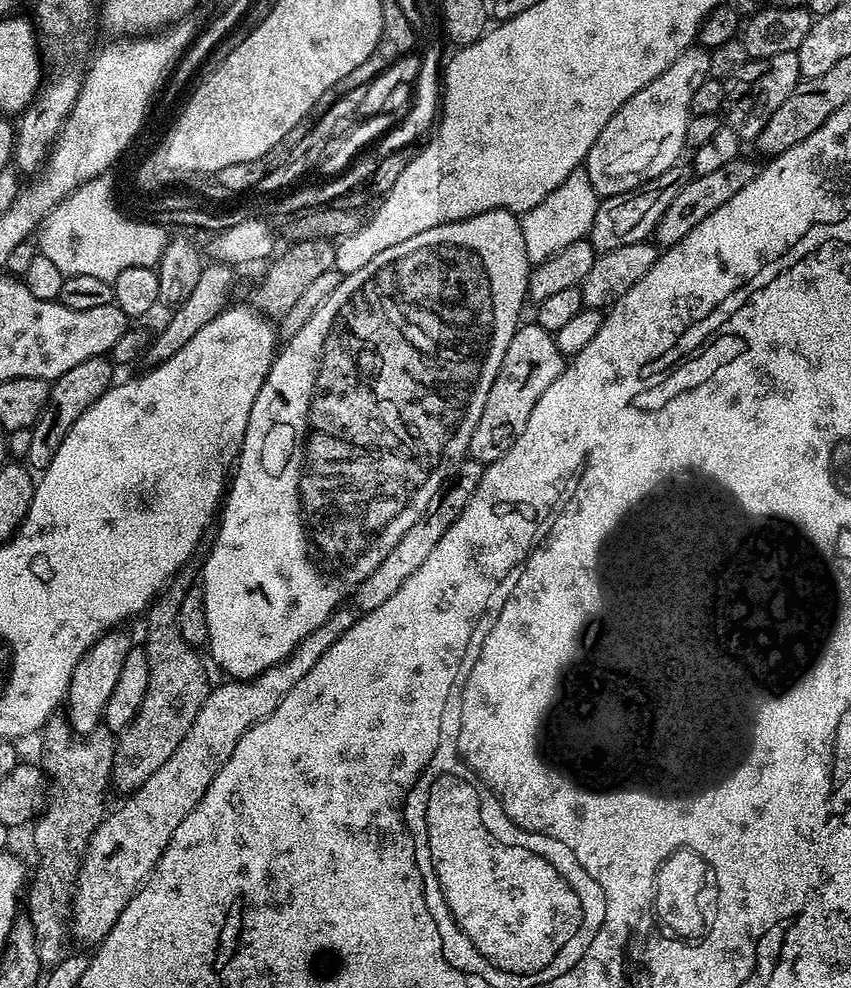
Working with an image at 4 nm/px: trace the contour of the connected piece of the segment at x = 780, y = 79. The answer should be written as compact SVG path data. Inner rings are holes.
M795 52L774 54L774 58L761 60L750 58L735 74L723 81L722 112L726 117L726 124L735 130L741 141L755 141L756 136L762 134L762 130L770 122L770 114L774 114L774 110L778 110L778 106L782 106L782 102L790 98L790 94L796 89L801 79Z

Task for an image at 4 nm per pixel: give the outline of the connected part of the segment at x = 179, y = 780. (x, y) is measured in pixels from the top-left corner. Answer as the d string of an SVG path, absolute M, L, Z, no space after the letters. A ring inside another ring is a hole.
M344 606L333 612L332 617L326 622L322 622L322 626L318 626L318 630L314 630L311 635L307 636L292 651L291 656L287 656L283 662L275 664L261 676L255 676L252 680L229 679L228 684L220 684L217 688L215 685L209 691L206 702L202 702L202 706L194 718L194 726L190 726L190 734L186 734L186 738L182 738L182 746L178 746L178 750L174 750L174 754L170 754L170 758L166 758L166 762L162 762L162 766L158 766L158 770L154 770L154 774L150 774L150 778L146 778L146 782L141 788L137 788L125 799L128 801L117 812L109 811L105 815L104 821L90 838L88 849L84 851L84 860L80 864L80 877L76 879L76 895L72 897L70 923L72 935L77 941L80 939L84 944L96 946L106 934L110 934L114 922L118 922L118 918L130 902L130 898L134 898L136 891L152 875L170 838L174 838L174 830L178 830L178 826L182 826L186 814L190 814L190 810L194 810L198 806L198 802L202 802L202 796L214 782L218 770L222 770L222 766L230 758L230 754L234 754L234 746L238 746L242 734L246 734L246 730L253 728L259 720L268 717L278 706L278 702L282 702L282 698L286 698L286 694L290 694L290 690L294 690L294 686L298 686L298 682L302 682L302 678L306 678L306 674L310 674L310 670L314 670L314 666L318 666L318 658L322 658L322 654L326 654L326 650L330 650L346 634L346 630L350 630L350 626L356 623L357 613L351 607L349 608Z

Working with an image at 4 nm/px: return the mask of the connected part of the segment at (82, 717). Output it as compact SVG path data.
M124 630L106 632L102 638L98 638L98 642L94 642L94 646L90 646L90 650L86 650L78 666L74 668L66 697L66 719L77 736L83 738L101 727L106 704L114 694L114 686L118 686L122 666L126 666L126 658L133 646L134 640Z

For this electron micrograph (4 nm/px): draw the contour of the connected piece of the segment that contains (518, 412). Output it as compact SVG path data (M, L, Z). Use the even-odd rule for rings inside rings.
M534 322L521 323L510 338L510 344L506 346L500 369L486 398L479 405L480 417L472 428L467 455L485 466L502 458L509 441L526 426L526 418L530 418L530 410L534 410L546 386L550 386L550 382L554 382L554 378L562 374L564 367L566 358L558 350L553 333Z

